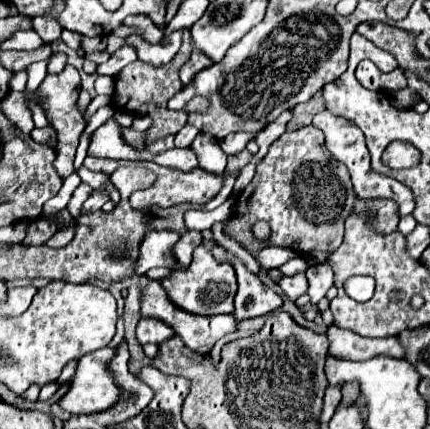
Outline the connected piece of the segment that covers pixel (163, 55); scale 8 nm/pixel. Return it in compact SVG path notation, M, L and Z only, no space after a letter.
M171 32L169 36L163 36L161 42L157 42L157 44L151 44L137 34L131 34L127 38L119 38L119 36L109 34L107 52L113 54L117 48L121 48L125 44L133 46L137 50L139 60L153 64L153 66L165 66L165 64L171 62L171 58L177 54L177 50L181 46L181 32Z

